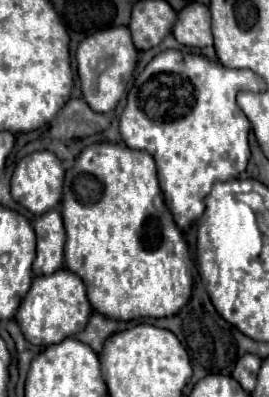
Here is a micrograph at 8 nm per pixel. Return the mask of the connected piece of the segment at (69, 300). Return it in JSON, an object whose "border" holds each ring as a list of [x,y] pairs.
{"border":[[[66,267],[54,271],[52,275],[38,275],[32,281],[30,293],[26,293],[18,313],[16,321],[24,333],[24,337],[32,345],[52,345],[66,337],[76,335],[82,331],[88,323],[88,317],[92,313],[92,305],[86,297],[86,287],[82,279],[76,273],[70,273]]]}

